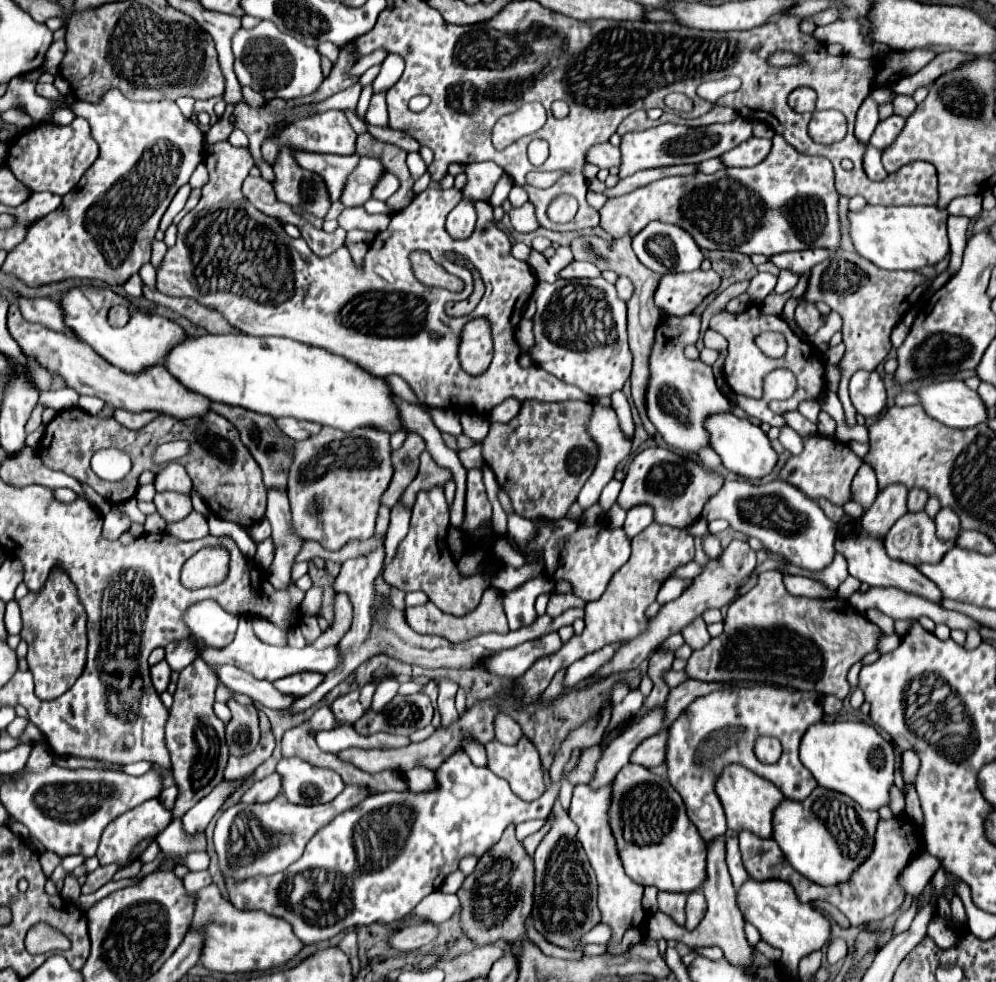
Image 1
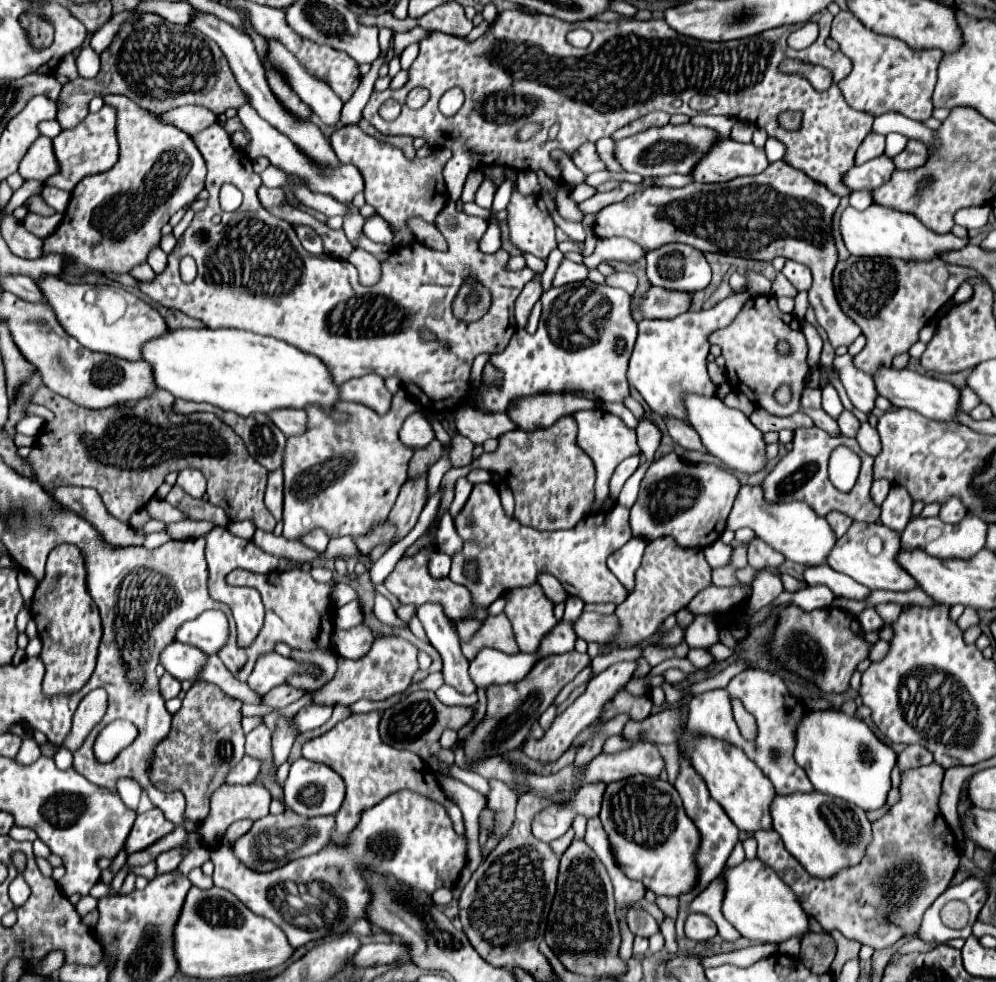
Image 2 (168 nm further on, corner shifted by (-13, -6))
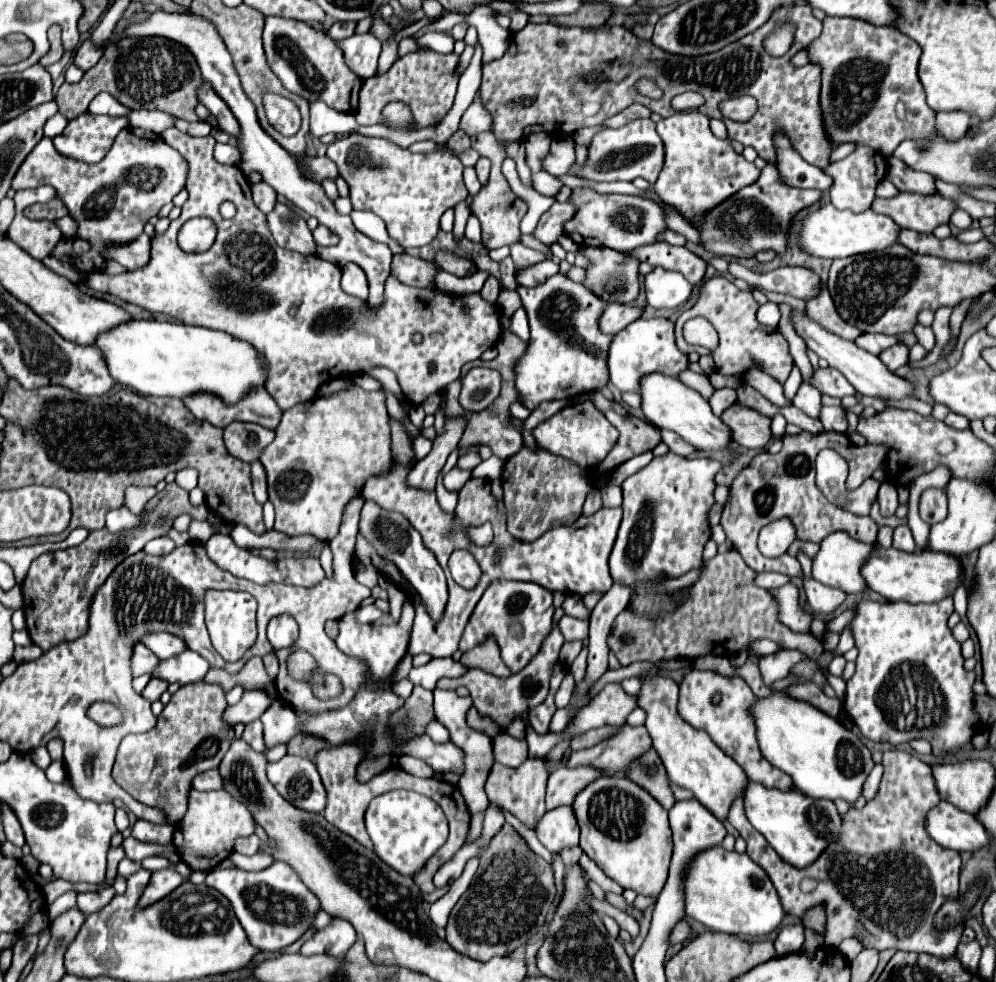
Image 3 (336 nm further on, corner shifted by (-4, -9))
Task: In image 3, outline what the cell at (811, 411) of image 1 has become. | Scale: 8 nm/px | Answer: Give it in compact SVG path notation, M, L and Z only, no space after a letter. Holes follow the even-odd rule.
M755 370L751 374L745 376L745 382L751 384L755 390L759 390L767 400L771 400L773 404L777 404L779 408L783 406L791 406L791 400L785 396L783 386L777 380L771 380L769 376L763 376L763 372Z

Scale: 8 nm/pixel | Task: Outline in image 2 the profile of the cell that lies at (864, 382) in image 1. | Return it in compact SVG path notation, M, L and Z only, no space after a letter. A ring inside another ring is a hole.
M848 353L834 359L834 365L844 365L840 371L840 383L846 389L848 399L852 405L864 413L870 413L874 409L874 399L878 397L874 381L868 373L854 367L854 359Z

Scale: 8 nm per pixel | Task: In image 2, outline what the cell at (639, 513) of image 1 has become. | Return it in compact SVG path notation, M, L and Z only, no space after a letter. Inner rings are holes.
M634 537L630 539L622 549L618 549L616 553L612 553L608 557L608 567L610 571L618 577L618 581L626 587L628 595L632 593L634 589L634 575L636 575L636 569L640 567L640 561L642 561L642 553L646 549L646 543L640 539L640 537Z

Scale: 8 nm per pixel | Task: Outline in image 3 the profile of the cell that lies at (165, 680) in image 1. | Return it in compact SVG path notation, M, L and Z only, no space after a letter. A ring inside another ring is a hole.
M151 678L151 682L145 686L143 690L143 696L149 700L149 702L155 702L161 698L161 694L167 690L169 682L167 680L161 680L161 678Z

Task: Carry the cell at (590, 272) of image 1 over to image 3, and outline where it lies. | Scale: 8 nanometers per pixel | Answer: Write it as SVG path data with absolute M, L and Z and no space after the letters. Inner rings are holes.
M545 260L545 262L539 262L539 264L531 266L531 268L525 268L525 270L517 272L515 280L521 286L535 288L537 284L543 284L545 280L549 280L555 274L559 274L559 264L553 262L553 260Z

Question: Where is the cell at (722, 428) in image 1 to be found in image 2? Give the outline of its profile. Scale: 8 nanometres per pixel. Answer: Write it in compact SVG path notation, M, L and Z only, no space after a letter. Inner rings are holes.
M696 393L682 395L682 401L686 405L684 409L686 409L688 425L692 425L692 429L700 435L700 441L710 455L718 457L730 469L738 469L744 473L756 473L764 467L766 443L762 439L762 431L758 431L744 413L740 413L738 409L726 407L716 397L704 397L704 395L696 395Z

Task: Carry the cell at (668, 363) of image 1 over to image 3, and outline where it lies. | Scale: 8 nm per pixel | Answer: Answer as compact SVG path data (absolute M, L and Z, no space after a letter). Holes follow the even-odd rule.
M641 318L631 326L617 332L611 342L609 352L609 382L607 387L615 395L622 392L641 392L641 378L645 374L661 372L665 376L677 378L689 368L689 356L683 354L675 344L675 324L667 318Z

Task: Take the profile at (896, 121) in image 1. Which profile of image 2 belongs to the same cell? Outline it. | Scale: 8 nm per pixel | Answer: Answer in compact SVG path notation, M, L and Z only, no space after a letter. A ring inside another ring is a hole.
M908 141L908 147L900 155L896 155L892 161L896 169L904 169L904 171L918 169L928 161L928 151L920 141Z

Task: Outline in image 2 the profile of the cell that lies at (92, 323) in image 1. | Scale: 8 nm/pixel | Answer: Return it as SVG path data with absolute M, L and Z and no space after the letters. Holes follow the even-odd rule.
M44 275L38 279L40 291L44 293L46 303L54 309L60 325L86 349L90 351L100 351L100 353L110 353L128 361L140 361L140 349L146 341L150 341L152 337L160 337L168 331L164 319L158 315L156 309L152 309L148 303L144 303L142 299L138 299L132 293L124 291L124 299L126 299L126 311L120 319L116 319L114 323L106 323L102 309L98 309L96 305L90 305L84 301L84 293L90 289L84 283L66 283L56 275Z

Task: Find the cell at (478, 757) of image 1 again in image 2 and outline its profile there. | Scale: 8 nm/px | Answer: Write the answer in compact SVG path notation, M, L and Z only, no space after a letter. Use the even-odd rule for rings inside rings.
M492 779L490 785L492 785L492 791L488 795L488 809L496 809L500 813L500 825L496 827L496 837L490 837L486 841L486 845L482 847L482 859L488 857L488 853L498 845L498 841L512 827L512 823L514 823L514 809L516 809L516 801L518 801L518 795L512 789L508 789L502 781Z

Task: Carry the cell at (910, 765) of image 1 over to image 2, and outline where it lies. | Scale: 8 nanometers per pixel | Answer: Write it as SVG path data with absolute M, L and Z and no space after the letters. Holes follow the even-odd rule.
M938 763L906 769L900 783L900 801L872 823L872 845L868 845L864 861L842 869L836 877L826 881L810 877L786 851L774 829L754 833L758 857L790 885L802 909L814 917L824 931L832 933L836 929L846 939L860 941L874 949L892 947L906 935L918 935L924 911L948 889L958 871L960 849L954 831L938 807L944 773Z

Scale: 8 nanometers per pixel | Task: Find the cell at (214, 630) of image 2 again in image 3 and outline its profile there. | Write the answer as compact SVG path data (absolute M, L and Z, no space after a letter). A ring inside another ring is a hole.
M167 632L147 634L141 642L163 660L171 658L171 656L179 656L181 652L187 650L187 642L183 638L179 638L175 634L167 634Z

